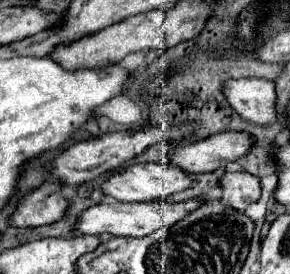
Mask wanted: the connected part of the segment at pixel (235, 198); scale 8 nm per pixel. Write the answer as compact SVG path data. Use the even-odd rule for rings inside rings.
M224 167L224 173L220 175L220 189L222 189L222 203L230 205L236 211L244 211L250 203L254 203L260 197L260 181L258 177L234 169Z

